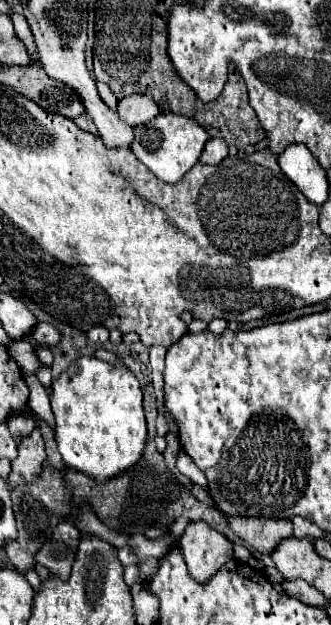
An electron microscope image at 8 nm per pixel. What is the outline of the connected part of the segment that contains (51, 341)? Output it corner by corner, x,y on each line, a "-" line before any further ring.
38,323
32,331
32,337
38,341
38,345
58,345
60,339
62,339
62,333
58,327
50,325
50,323

